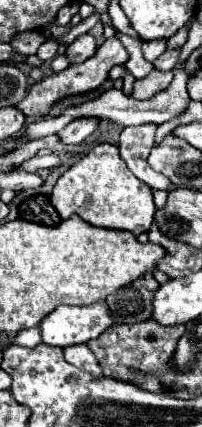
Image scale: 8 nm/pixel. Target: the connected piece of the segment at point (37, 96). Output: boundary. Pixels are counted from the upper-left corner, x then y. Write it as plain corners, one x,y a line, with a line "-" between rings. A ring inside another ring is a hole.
114,35
110,39
106,39
98,49
96,53
86,59
84,63
78,63
78,65
70,65
68,69
60,71
60,73
54,73
50,77
44,77
42,81
34,83
26,95
26,99
22,99
22,103
18,103
18,109
28,115
28,117
38,117
38,115
46,115
50,105
62,97
68,97
68,95
78,95
78,93
86,93
86,91
92,91
92,89
98,89
106,79
108,79
108,73
114,65
124,65
128,61
128,51
126,47
122,45
122,41

